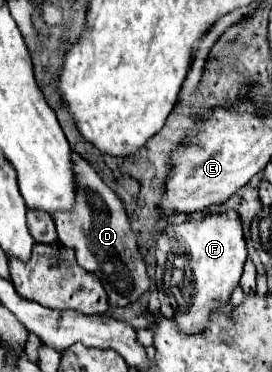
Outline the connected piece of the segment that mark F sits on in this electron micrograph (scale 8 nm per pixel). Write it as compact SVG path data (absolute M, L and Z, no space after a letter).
M234 209L210 215L192 215L184 223L170 223L156 241L156 287L160 313L164 317L172 317L182 333L190 335L204 331L210 319L210 309L230 301L230 293L242 277L244 261L246 241L240 217Z

